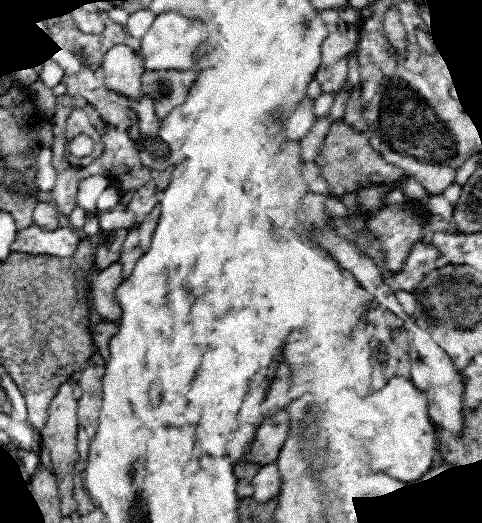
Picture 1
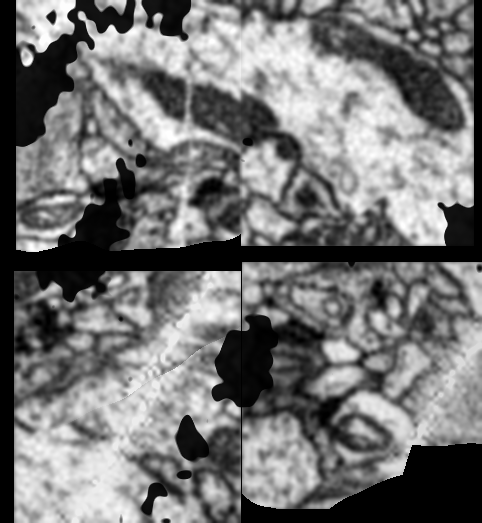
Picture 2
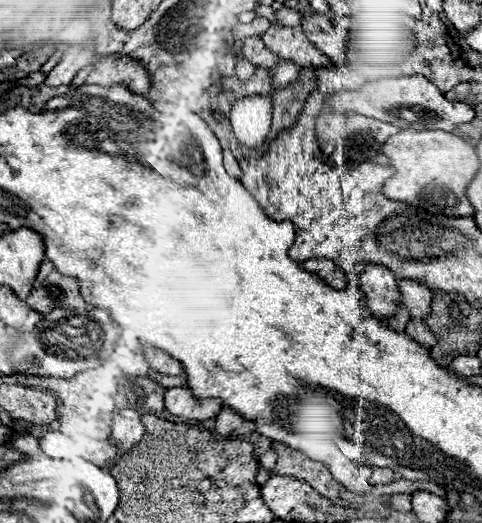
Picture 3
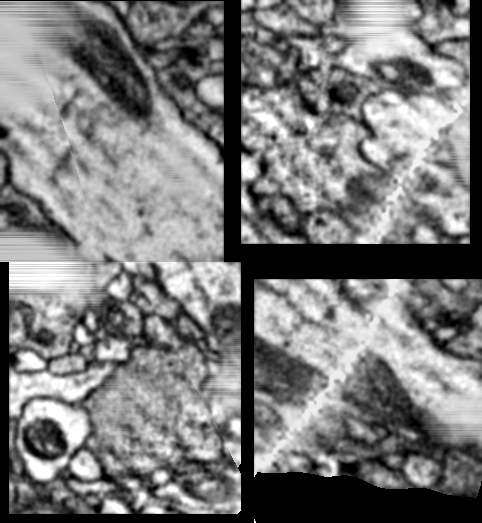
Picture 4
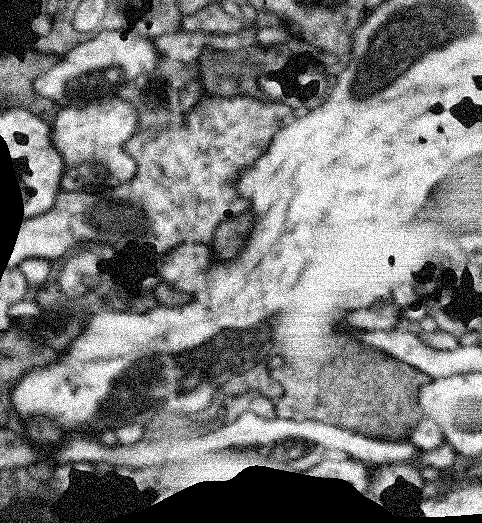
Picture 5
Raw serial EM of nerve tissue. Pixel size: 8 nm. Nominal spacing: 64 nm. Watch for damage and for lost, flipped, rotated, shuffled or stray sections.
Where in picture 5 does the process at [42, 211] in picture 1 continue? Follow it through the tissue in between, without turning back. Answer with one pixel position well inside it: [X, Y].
[438, 340]

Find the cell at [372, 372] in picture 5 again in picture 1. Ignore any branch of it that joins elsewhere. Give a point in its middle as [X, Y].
[30, 311]

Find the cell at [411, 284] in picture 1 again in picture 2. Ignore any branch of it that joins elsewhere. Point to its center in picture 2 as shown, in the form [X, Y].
[131, 305]

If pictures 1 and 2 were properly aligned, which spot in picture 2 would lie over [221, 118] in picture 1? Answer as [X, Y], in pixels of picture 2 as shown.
[365, 145]

